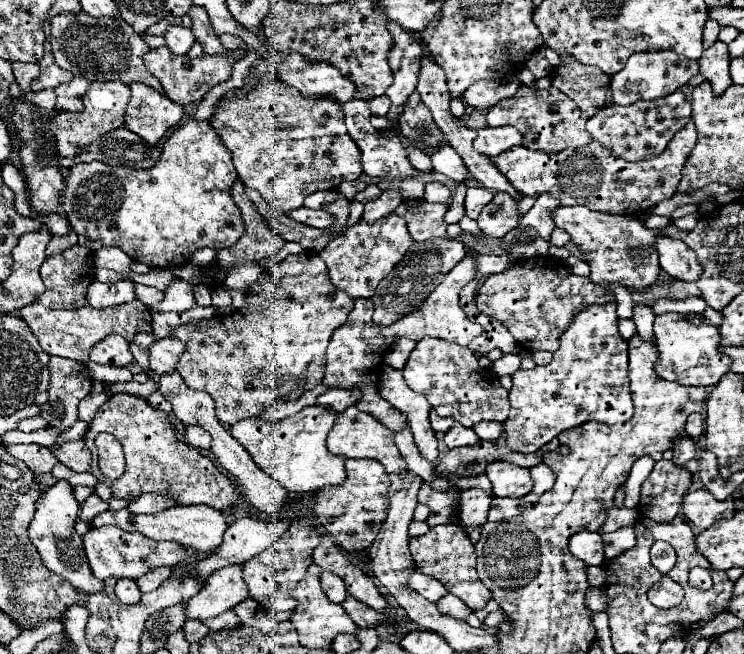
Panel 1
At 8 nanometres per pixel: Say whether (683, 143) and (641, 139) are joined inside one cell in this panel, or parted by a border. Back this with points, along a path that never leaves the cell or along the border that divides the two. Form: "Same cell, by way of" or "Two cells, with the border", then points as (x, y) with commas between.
Two cells, with the border (621, 158), (627, 160), (627, 162), (635, 163), (642, 162), (645, 158), (657, 157), (659, 154), (664, 153), (673, 136), (680, 133), (692, 121)

